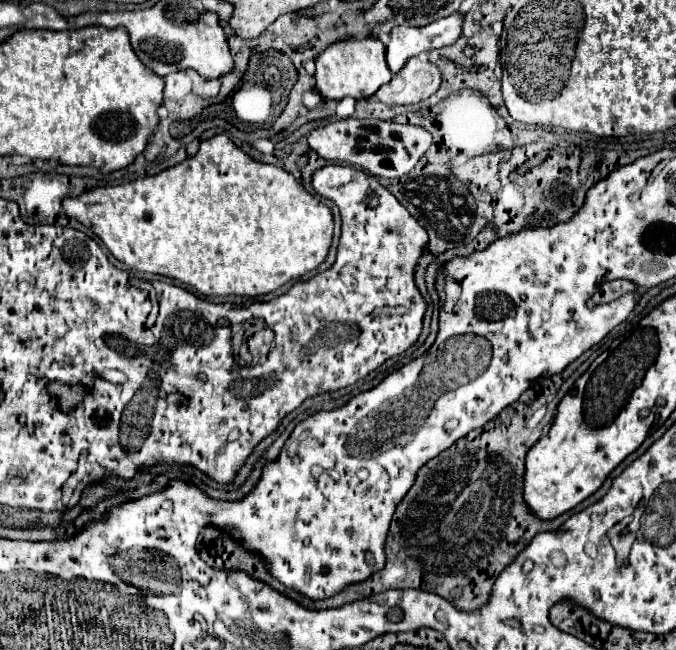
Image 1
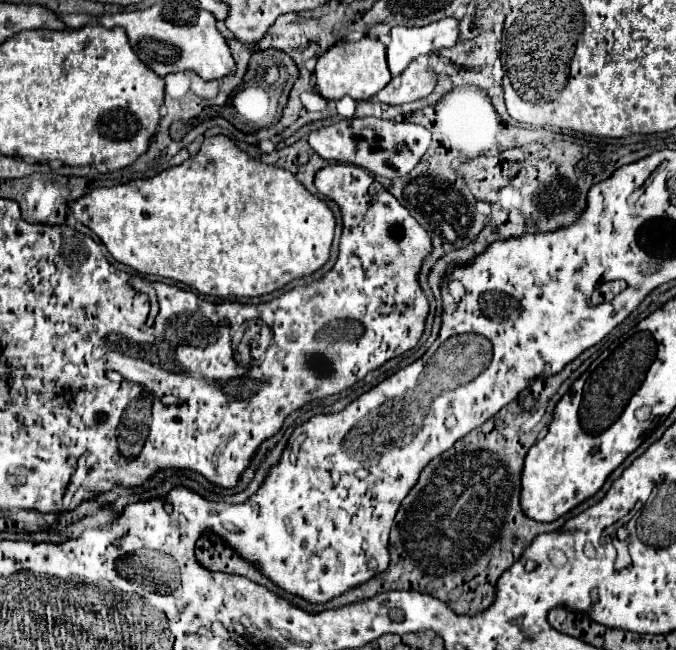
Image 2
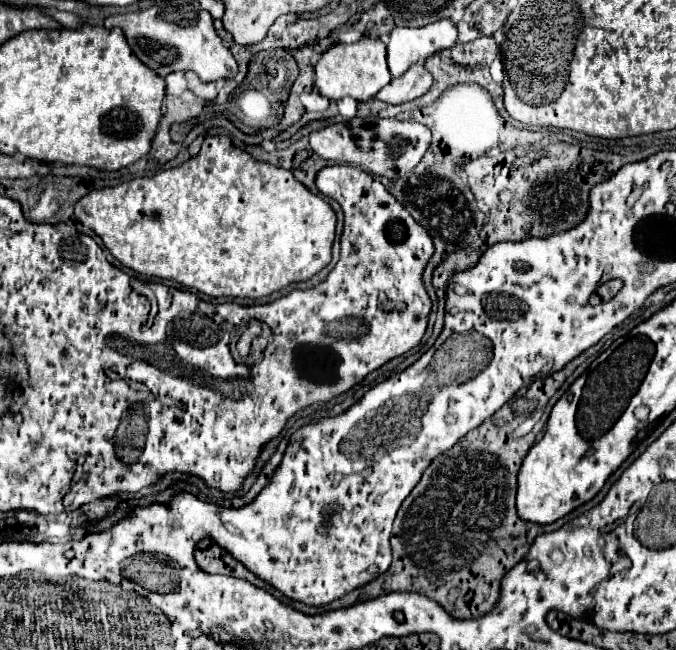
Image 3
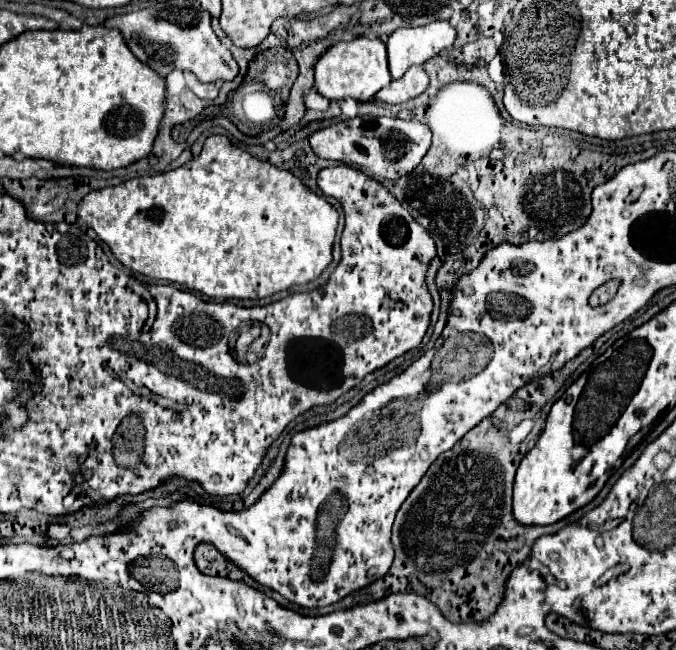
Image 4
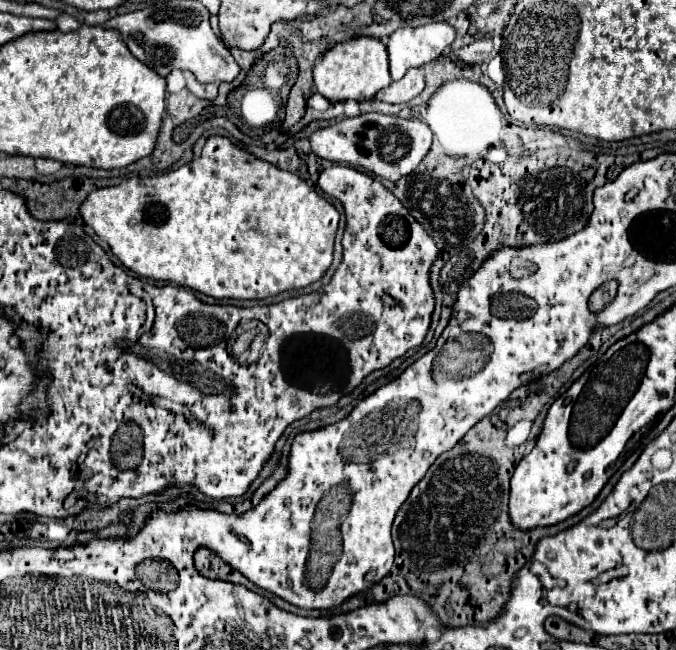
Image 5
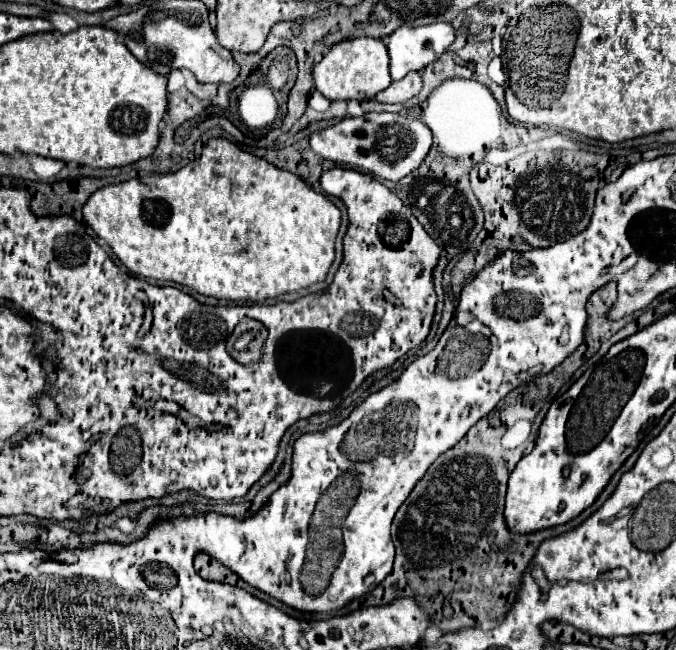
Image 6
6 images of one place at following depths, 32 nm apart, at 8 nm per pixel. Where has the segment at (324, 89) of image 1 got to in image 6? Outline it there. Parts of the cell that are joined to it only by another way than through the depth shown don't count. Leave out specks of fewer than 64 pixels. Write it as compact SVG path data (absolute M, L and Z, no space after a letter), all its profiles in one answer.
M352 38L332 46L314 66L314 86L328 100L370 100L392 82L388 72L388 50L376 38Z

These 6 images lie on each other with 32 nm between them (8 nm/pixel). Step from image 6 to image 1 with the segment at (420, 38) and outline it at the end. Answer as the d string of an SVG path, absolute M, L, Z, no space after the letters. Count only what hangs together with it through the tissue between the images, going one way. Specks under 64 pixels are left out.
M452 14L444 20L436 20L428 26L396 26L390 34L390 44L386 48L388 68L392 74L400 72L404 64L422 52L430 52L432 48L452 46L462 34L462 14Z

